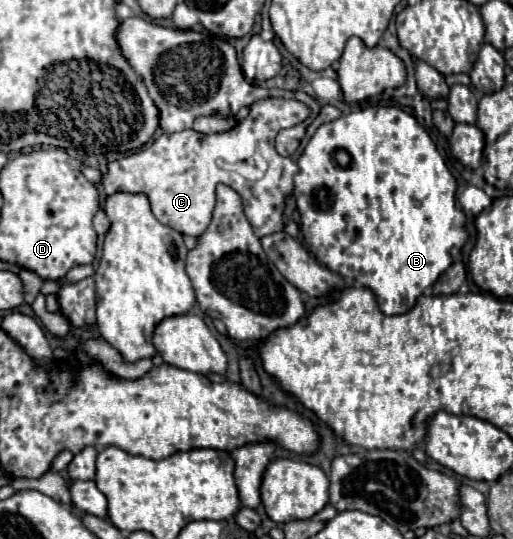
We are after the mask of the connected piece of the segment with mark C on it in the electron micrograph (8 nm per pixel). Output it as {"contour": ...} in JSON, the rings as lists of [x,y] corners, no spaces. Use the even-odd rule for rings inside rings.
{"contour":[[[272,96],[258,100],[252,104],[250,114],[228,132],[206,136],[196,130],[182,130],[176,134],[162,134],[142,152],[108,164],[102,188],[106,194],[146,194],[154,216],[164,226],[198,238],[208,228],[208,222],[212,222],[216,186],[226,184],[240,194],[244,214],[258,238],[282,232],[282,214],[286,198],[294,192],[292,178],[298,172],[298,156],[282,158],[276,152],[274,138],[280,130],[292,128],[308,116],[310,108],[300,100]]]}

